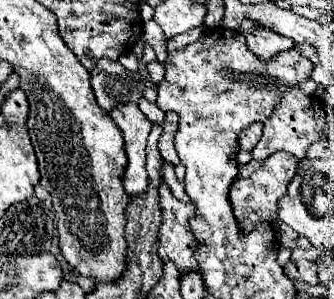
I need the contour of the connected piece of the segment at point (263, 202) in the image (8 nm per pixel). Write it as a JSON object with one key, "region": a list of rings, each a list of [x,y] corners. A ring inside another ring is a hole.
{"region":[[[275,152],[263,162],[251,160],[249,164],[239,166],[239,174],[235,176],[229,190],[229,200],[241,234],[251,232],[253,226],[259,222],[275,222],[279,218],[279,200],[285,196],[287,186],[295,178],[295,174],[297,158],[289,152]]]}

